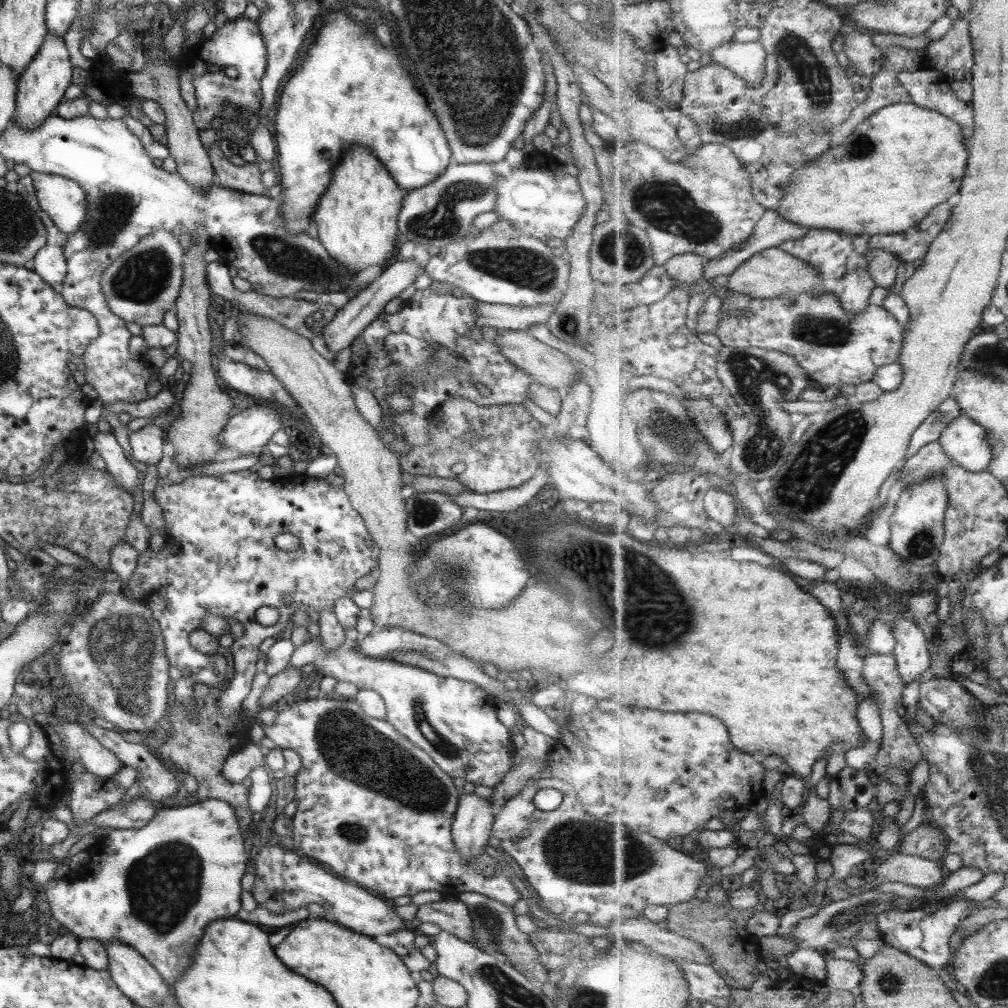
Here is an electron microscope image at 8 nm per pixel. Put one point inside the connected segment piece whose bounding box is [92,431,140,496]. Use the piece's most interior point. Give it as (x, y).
(116, 464)

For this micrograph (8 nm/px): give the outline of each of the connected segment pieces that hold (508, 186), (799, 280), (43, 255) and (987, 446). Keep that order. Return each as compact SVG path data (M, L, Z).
M524 163L511 167L507 176L499 175L494 178L494 203L492 211L499 219L505 219L513 229L546 244L551 238L564 240L573 232L573 226L581 218L586 202L583 198L577 179L569 174L551 172L550 170L533 170L531 164Z
M782 247L766 248L763 252L759 251L749 260L742 262L728 277L727 286L729 290L760 299L802 295L803 293L822 296L827 291L833 291L833 285L829 286L826 280L822 279L818 268L797 258L794 254L785 252Z
M43 245L33 259L33 272L36 272L47 284L61 282L66 273L66 262L59 246Z
M966 414L957 417L943 432L939 443L952 465L971 472L987 471L993 462L993 446L989 432Z

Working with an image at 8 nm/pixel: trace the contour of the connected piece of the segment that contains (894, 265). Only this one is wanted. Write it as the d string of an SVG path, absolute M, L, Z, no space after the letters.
M871 248L865 255L869 261L867 269L872 274L873 280L879 287L890 289L897 280L898 268L903 260L898 254Z

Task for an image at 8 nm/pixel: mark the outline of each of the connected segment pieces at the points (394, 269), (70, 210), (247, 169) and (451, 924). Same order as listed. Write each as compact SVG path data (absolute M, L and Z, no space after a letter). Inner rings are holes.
M398 260L385 267L379 276L371 283L359 288L354 296L349 297L334 317L322 327L322 338L331 354L336 354L339 350L351 346L354 338L377 316L383 313L383 306L397 298L399 292L403 292L420 273L419 265L412 260Z
M43 172L29 173L38 205L53 225L65 234L81 228L85 220L83 189L72 180Z
M220 140L211 144L206 153L217 185L245 194L267 196L267 189L261 183L261 173L257 163L245 162L241 166L233 165L222 155Z
M439 901L421 903L415 910L415 918L421 923L434 924L443 932L455 936L458 940L473 943L471 919L467 908L460 901Z

